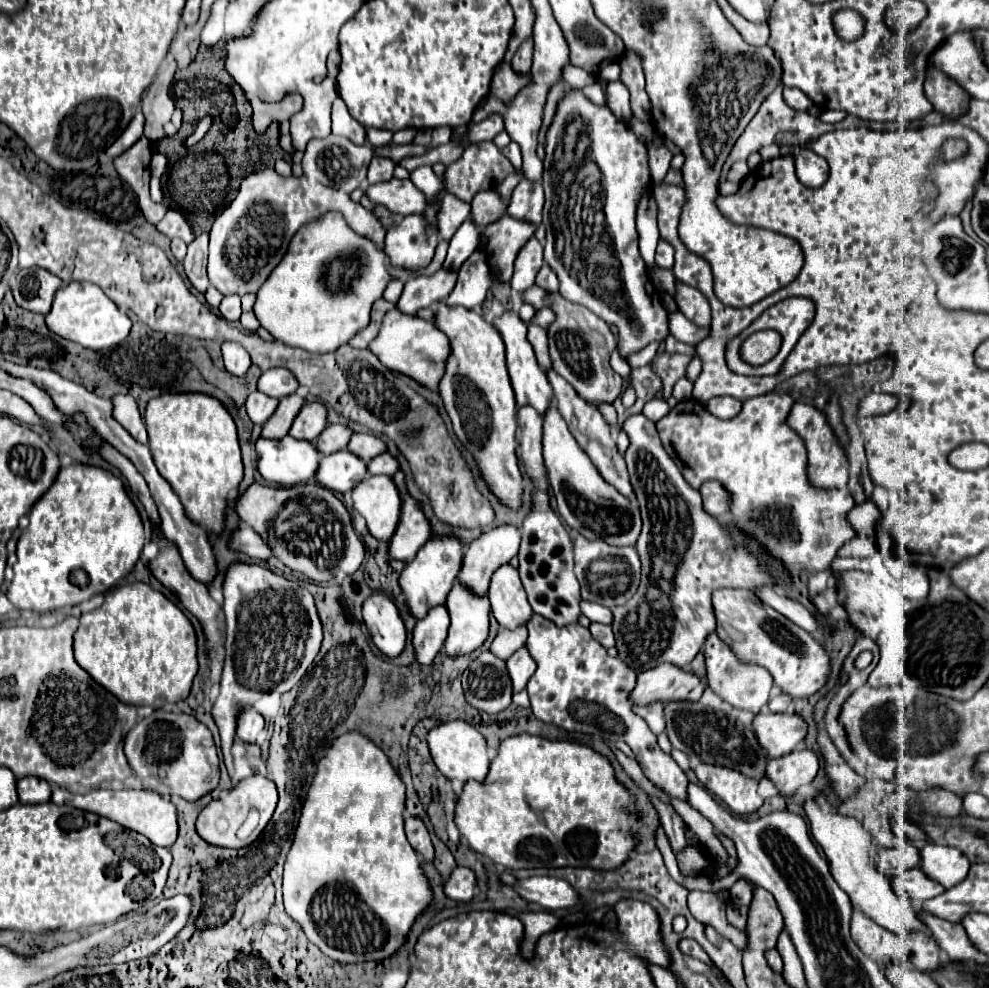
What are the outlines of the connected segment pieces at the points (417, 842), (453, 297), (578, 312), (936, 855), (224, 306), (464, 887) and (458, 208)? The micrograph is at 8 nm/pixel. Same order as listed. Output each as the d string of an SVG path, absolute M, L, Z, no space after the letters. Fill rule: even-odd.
M407 815L405 817L405 829L407 829L407 839L409 839L411 847L417 853L425 855L429 861L433 861L433 845L431 845L431 837L429 837L425 823L419 817Z
M475 251L459 269L457 285L445 299L451 307L465 307L475 309L483 305L487 291L491 287L491 271L487 269L487 259L481 251Z
M537 285L523 293L523 301L531 303L535 309L541 309L541 305L549 305L557 315L557 321L549 327L547 333L553 369L561 377L565 377L587 403L613 403L623 391L623 379L609 365L609 355L615 351L617 345L615 335L609 331L609 327L587 307L563 301L559 293L551 295Z
M929 843L921 849L919 869L927 877L945 885L947 889L961 883L967 877L969 867L971 863L967 861L967 857L959 853L959 849L955 847L943 847L943 845Z
M225 295L219 305L219 311L227 321L239 321L239 315L241 315L239 295Z
M457 867L445 883L445 895L449 899L463 901L463 903L475 897L475 889L477 889L477 877L467 867Z
M445 193L441 213L439 213L439 235L441 239L451 239L453 233L459 229L459 225L469 217L469 203L463 203L455 199L455 195Z

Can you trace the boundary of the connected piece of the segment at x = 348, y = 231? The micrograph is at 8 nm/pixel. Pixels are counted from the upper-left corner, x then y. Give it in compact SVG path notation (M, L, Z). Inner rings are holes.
M329 211L315 221L305 223L293 235L281 263L259 287L253 311L261 327L265 327L277 341L309 353L333 353L369 325L371 307L383 295L391 279L387 253L369 237L355 233L339 211ZM355 251L361 255L357 255L359 269L347 273L349 277L345 279L345 285L341 285L341 291L329 291L325 287L325 267L317 273L317 255L333 255L333 259L337 259L343 253Z

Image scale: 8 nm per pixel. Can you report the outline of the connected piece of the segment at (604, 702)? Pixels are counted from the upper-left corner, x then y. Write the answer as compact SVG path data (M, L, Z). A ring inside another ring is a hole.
M533 615L527 623L527 631L527 651L537 663L537 671L527 685L535 717L567 731L603 737L605 741L613 741L615 735L615 739L625 741L633 749L639 767L655 787L663 789L671 799L687 803L687 775L671 759L671 755L665 755L659 749L657 737L631 709L629 691L635 687L637 673L629 669L629 665L623 665L619 657L609 657L607 649L591 637L587 627L579 623L559 627L547 617Z

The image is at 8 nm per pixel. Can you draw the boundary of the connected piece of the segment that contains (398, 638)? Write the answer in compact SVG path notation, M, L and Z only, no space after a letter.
M373 593L363 603L363 621L367 625L371 641L383 655L393 659L403 651L407 637L405 625L395 603L387 595Z

